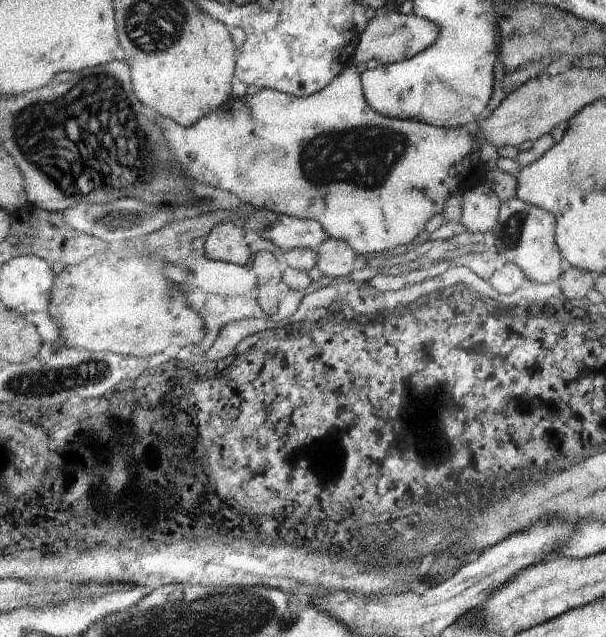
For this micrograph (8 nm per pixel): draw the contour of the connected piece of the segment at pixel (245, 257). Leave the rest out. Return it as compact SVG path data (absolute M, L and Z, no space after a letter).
M233 222L215 225L207 235L205 256L247 267L253 260L253 254L244 232L241 225Z

